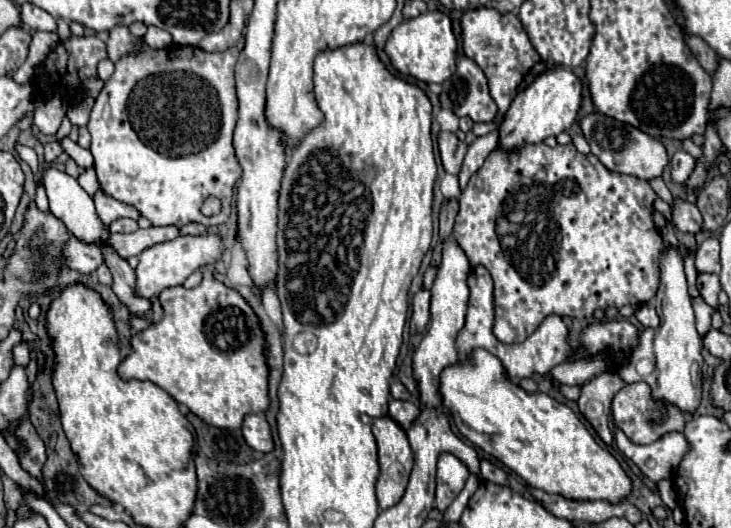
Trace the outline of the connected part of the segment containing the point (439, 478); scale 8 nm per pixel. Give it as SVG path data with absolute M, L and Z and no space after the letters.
M442 453L437 462L435 508L444 511L464 489L468 475L468 467L458 457Z

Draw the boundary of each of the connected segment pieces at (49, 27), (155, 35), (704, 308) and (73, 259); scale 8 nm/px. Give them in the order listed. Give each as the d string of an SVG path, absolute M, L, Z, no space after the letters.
M26 3L20 7L20 13L22 13L24 25L28 25L30 29L34 29L34 31L36 29L38 31L56 31L56 19L50 13L42 11L40 7Z
M148 27L146 35L144 35L144 41L154 47L154 49L162 49L162 47L168 47L172 43L172 35L160 27Z
M702 297L692 299L692 307L694 307L694 313L696 313L696 329L698 329L700 335L704 335L710 329L710 319L712 319L714 307L706 305Z
M70 233L70 239L68 239L62 253L66 257L66 267L70 267L74 271L80 271L84 275L96 271L96 267L104 261L98 245L86 245L86 243L78 241L72 233Z

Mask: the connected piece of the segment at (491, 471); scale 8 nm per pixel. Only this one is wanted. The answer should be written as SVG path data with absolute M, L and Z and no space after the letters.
M480 457L480 473L486 481L498 483L498 485L504 485L504 481L506 481L506 473L500 467L492 465L488 459L482 459L482 457Z

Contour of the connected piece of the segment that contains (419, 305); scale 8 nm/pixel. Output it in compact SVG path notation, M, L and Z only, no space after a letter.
M420 289L412 299L412 319L410 333L422 333L430 319L430 291Z

